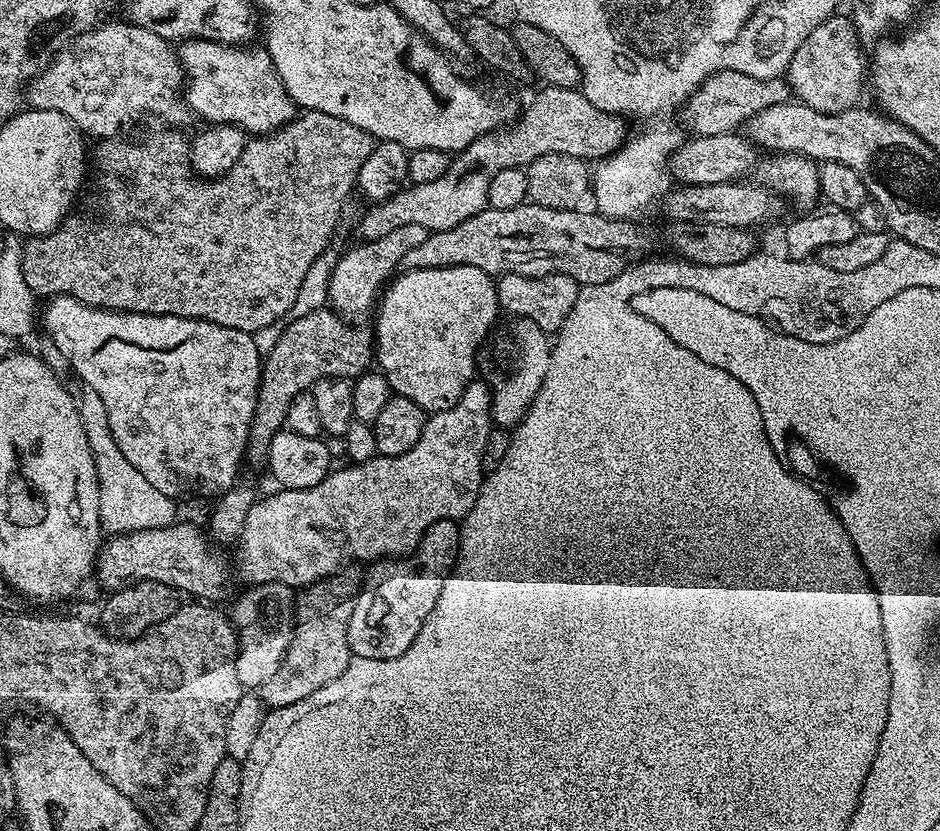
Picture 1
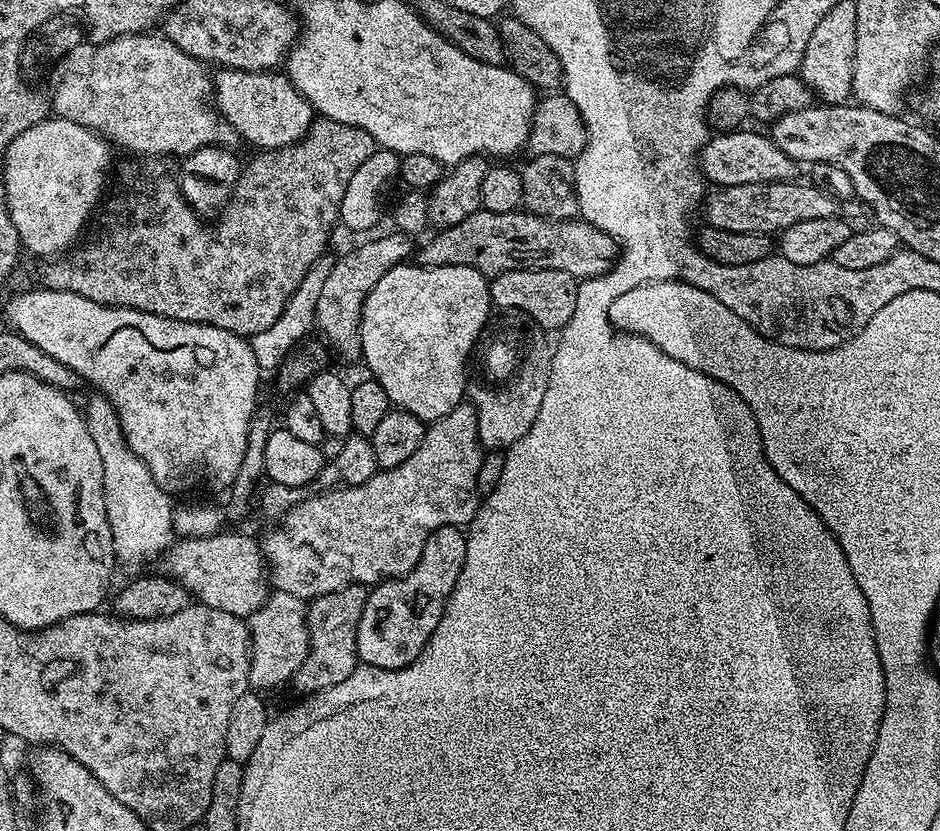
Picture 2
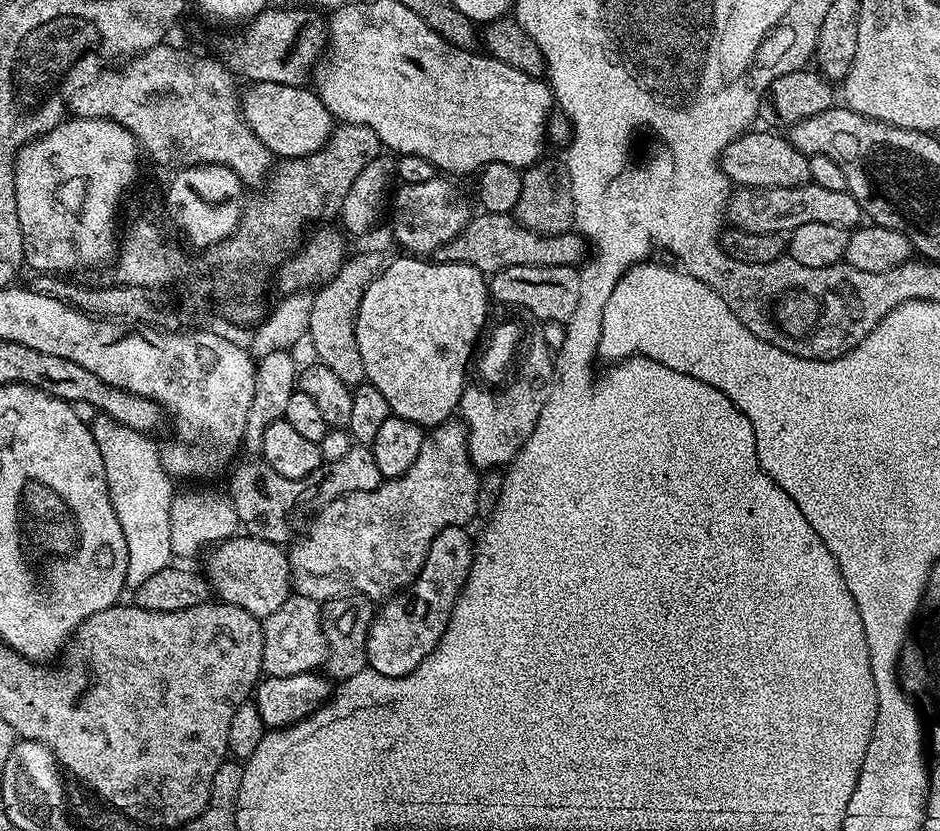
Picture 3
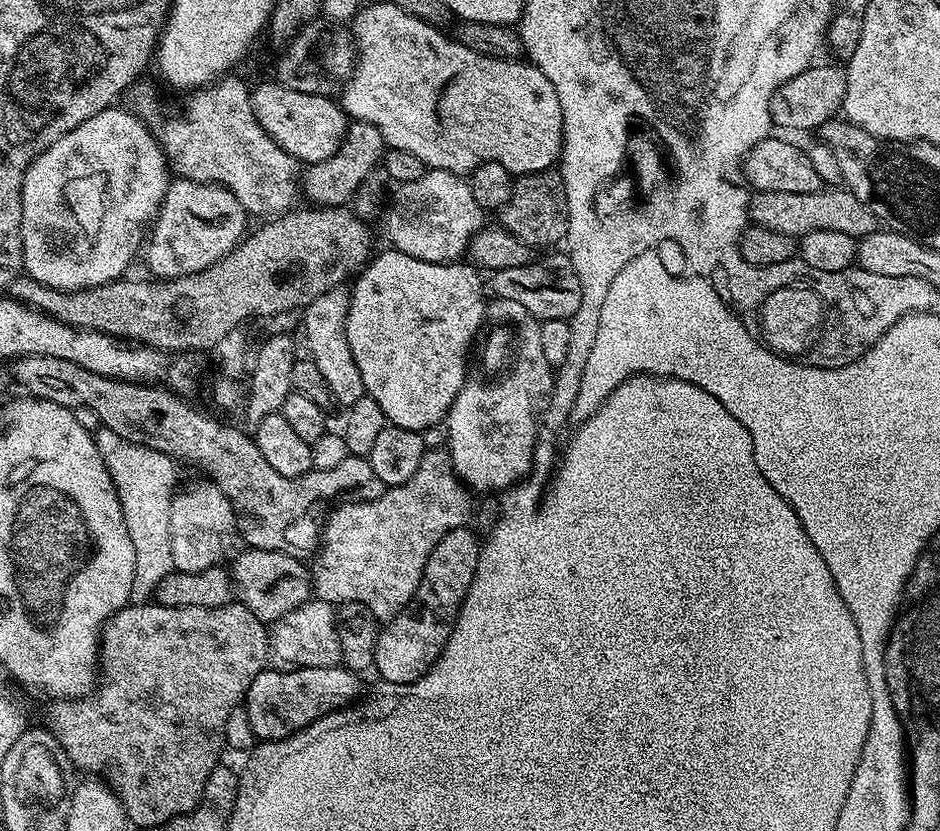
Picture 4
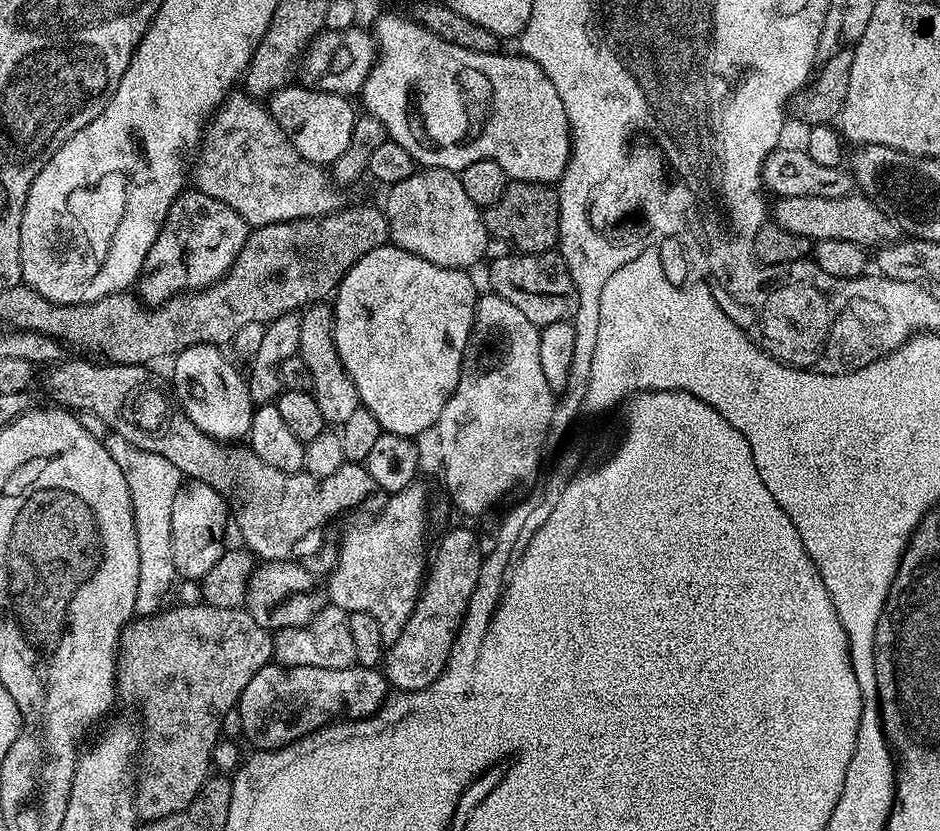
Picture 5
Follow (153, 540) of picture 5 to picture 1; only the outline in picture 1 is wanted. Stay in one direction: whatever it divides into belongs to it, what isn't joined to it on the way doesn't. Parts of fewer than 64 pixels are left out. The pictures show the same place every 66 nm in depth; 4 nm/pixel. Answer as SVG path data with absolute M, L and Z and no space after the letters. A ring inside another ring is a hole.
M81 387L78 392L76 409L82 418L82 430L86 430L86 442L90 442L90 454L94 456L94 466L98 474L98 514L100 527L108 534L123 534L138 530L158 530L177 523L177 501L154 490L130 462L118 450L114 434L110 434L110 422L106 422L106 405L98 398L95 390Z

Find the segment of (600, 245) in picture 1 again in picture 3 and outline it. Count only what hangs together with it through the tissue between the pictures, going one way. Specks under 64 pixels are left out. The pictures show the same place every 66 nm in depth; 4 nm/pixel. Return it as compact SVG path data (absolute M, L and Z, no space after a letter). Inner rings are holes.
M481 211L479 215L473 215L456 237L435 251L439 263L469 264L482 273L491 274L510 266L576 266L585 259L585 237L575 231L543 236L522 226L509 214Z

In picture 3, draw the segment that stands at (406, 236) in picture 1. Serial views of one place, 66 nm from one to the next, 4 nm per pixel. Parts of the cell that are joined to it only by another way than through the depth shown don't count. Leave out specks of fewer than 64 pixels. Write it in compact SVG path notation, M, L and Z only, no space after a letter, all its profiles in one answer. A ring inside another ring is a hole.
M376 252L349 255L338 274L319 285L313 295L307 339L312 340L312 348L316 351L315 359L330 366L330 370L334 370L334 374L338 374L338 378L342 378L342 382L349 386L365 383L362 354L358 354L356 341L356 315L362 294L366 294L366 286L370 286L385 263L385 257L380 257Z

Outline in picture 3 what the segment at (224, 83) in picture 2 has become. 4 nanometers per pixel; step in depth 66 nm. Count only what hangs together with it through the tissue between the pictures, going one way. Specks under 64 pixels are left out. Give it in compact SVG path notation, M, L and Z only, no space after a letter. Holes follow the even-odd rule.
M258 82L257 84L249 83L248 89L243 89L240 96L240 113L244 115L244 120L258 134L262 146L271 152L273 157L293 160L299 156L309 156L318 150L322 150L325 142L332 137L334 131L334 117L330 110L316 95L315 91L308 86L282 86L278 82Z

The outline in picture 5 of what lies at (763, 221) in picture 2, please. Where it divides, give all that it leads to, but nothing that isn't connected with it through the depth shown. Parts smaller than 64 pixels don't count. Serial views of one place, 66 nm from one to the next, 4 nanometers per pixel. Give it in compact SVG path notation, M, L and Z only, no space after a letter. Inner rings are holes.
M853 194L842 198L790 198L779 197L771 205L771 219L782 230L790 230L793 234L802 234L802 238L811 240L825 240L826 238L838 238L841 242L854 242L861 244L865 250L875 249L889 242L895 241L898 229L895 222L874 202L863 194Z

